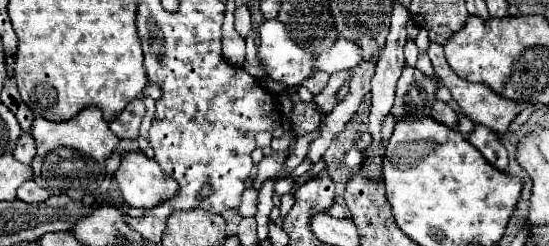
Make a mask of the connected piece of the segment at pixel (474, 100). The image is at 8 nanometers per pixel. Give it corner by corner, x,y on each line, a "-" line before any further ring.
431,44
427,54
429,54
429,58
431,58
431,64
433,64
433,68
435,68
435,74
437,74
437,76
443,80
443,84
451,90
451,96
453,96
453,100
461,106
461,112
463,112
469,120
473,120
475,124
487,126
489,130
493,130
493,132
497,132
497,134
505,134
507,128
509,128
509,124
521,114
521,110
523,110
521,104
511,102
511,100
507,100
507,98
503,98
503,96
497,96
497,94
491,92
485,84
471,84
471,82
461,80
461,78
451,70
451,66
447,64
445,54
443,54
443,46

